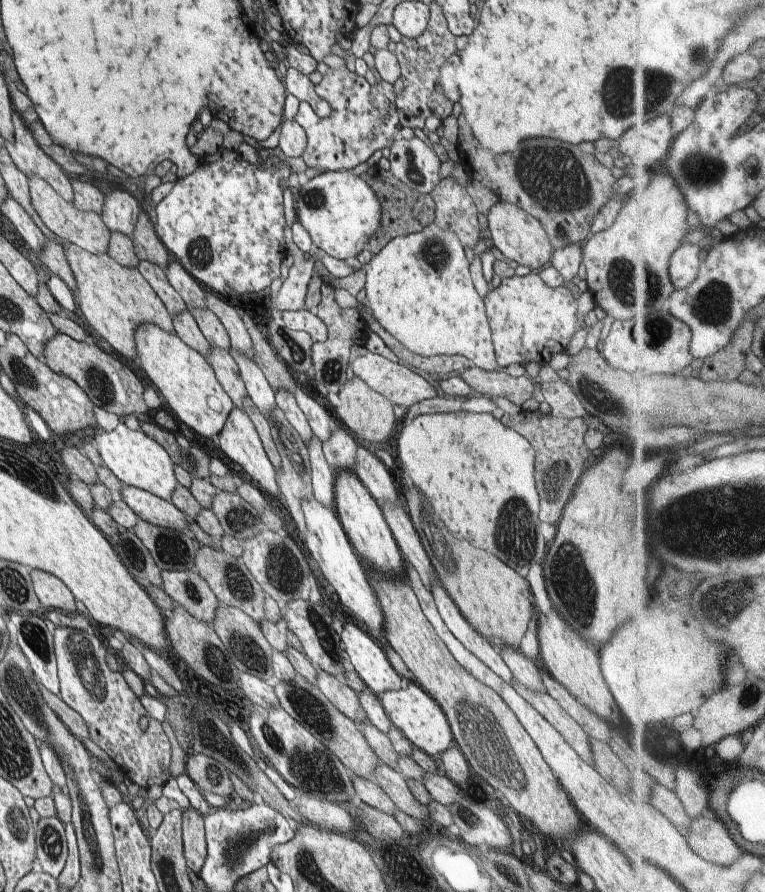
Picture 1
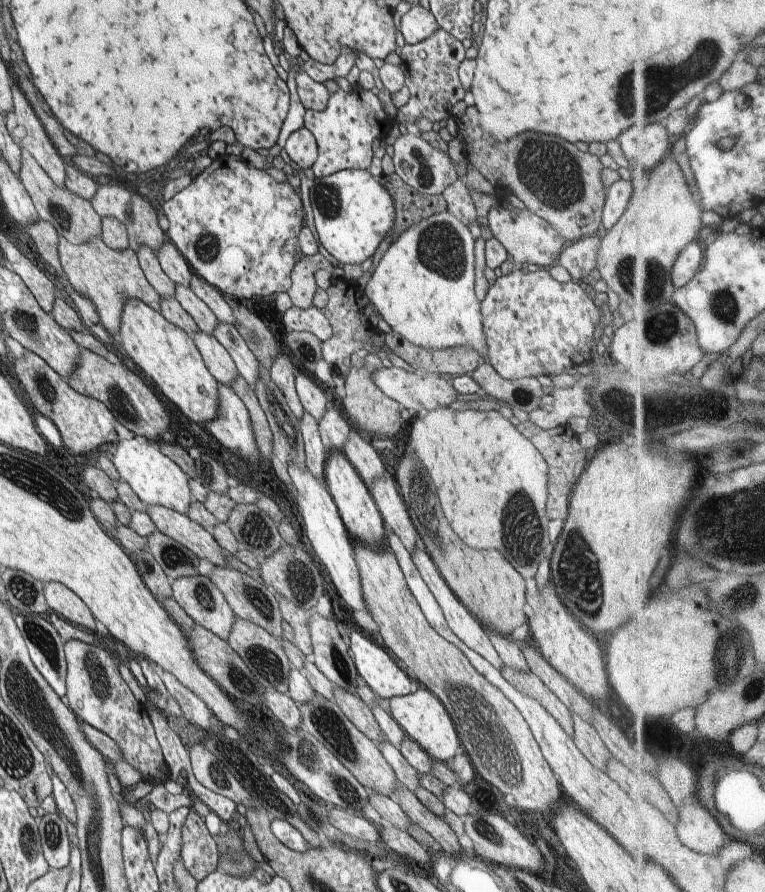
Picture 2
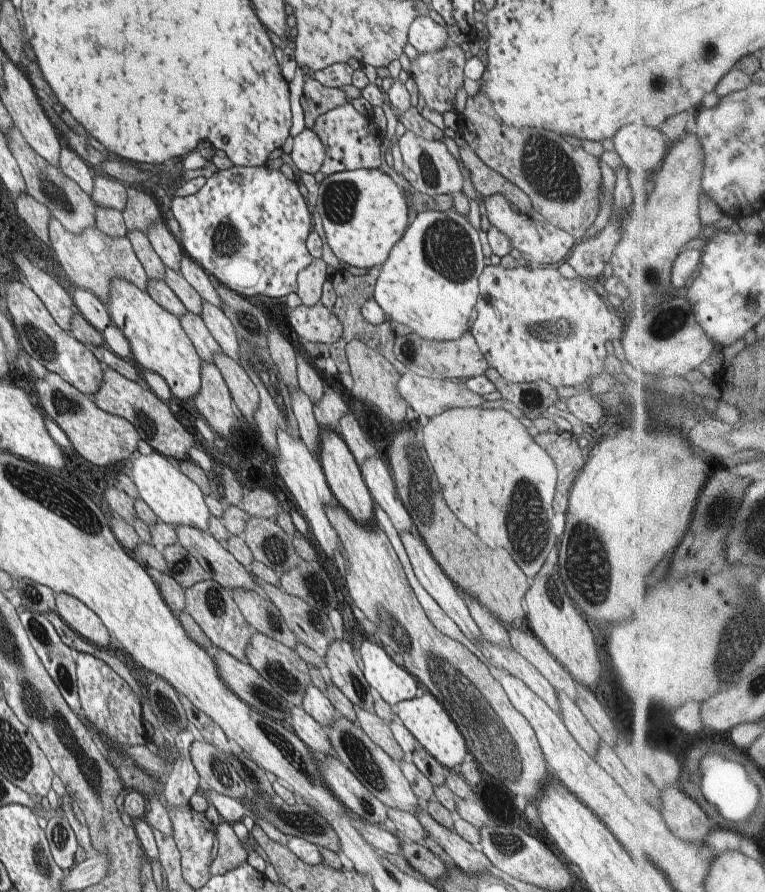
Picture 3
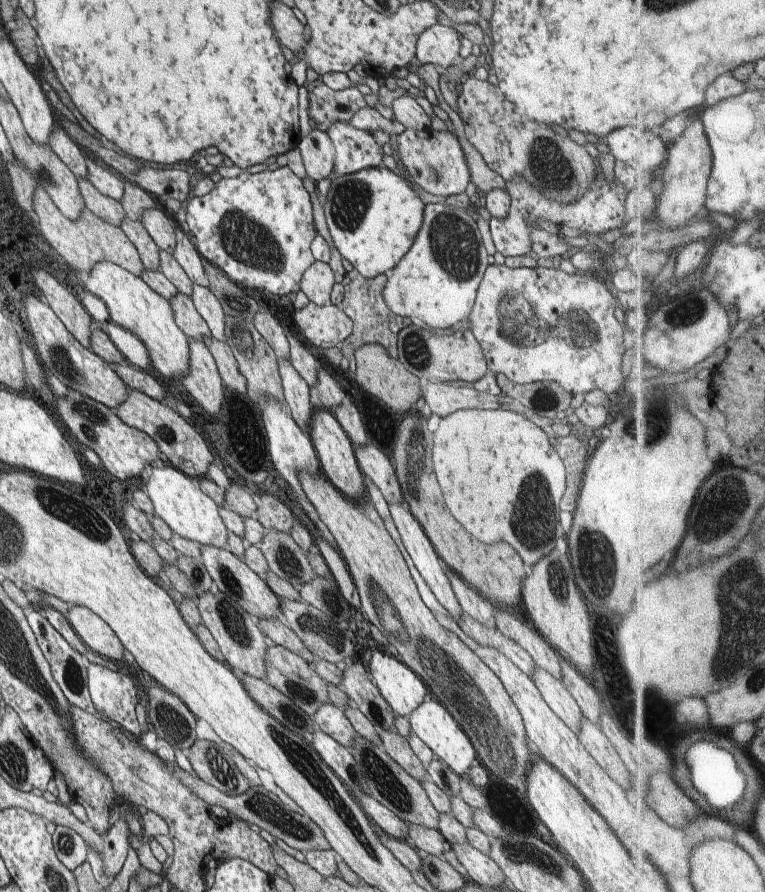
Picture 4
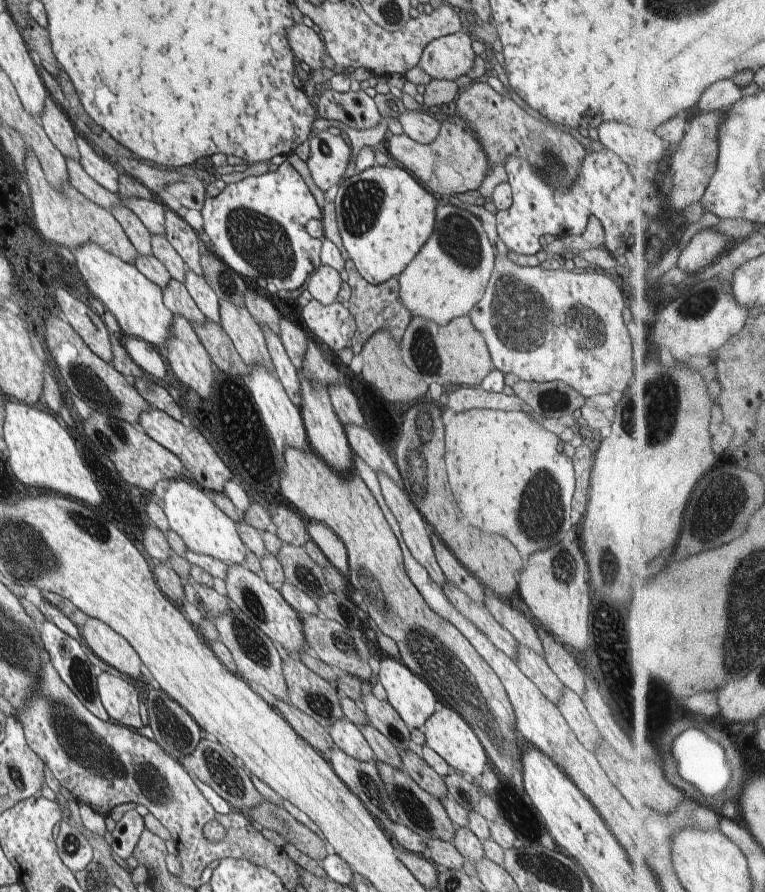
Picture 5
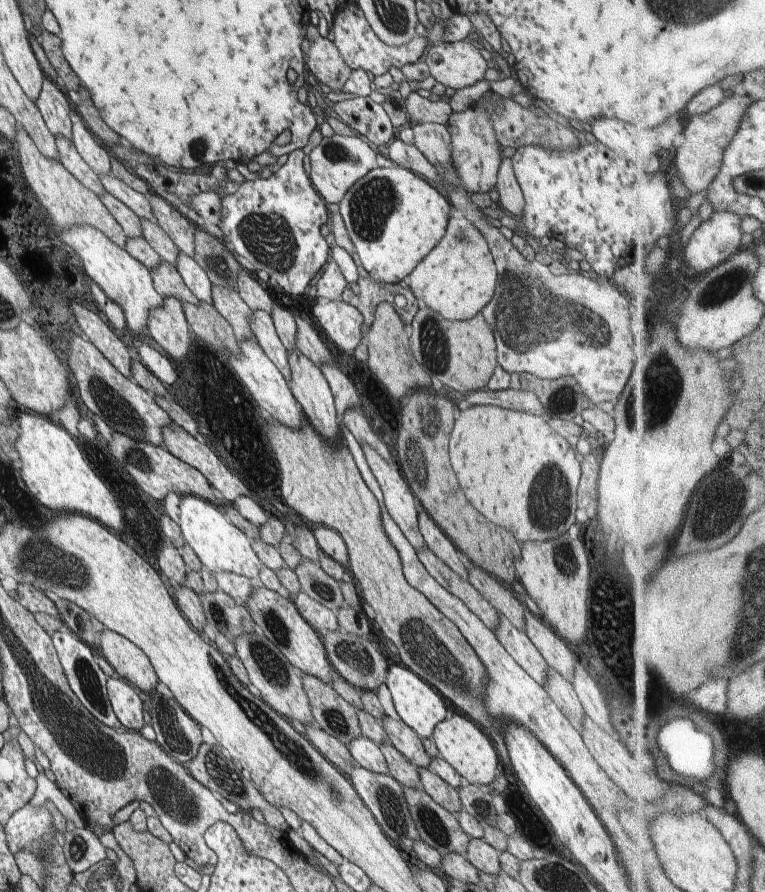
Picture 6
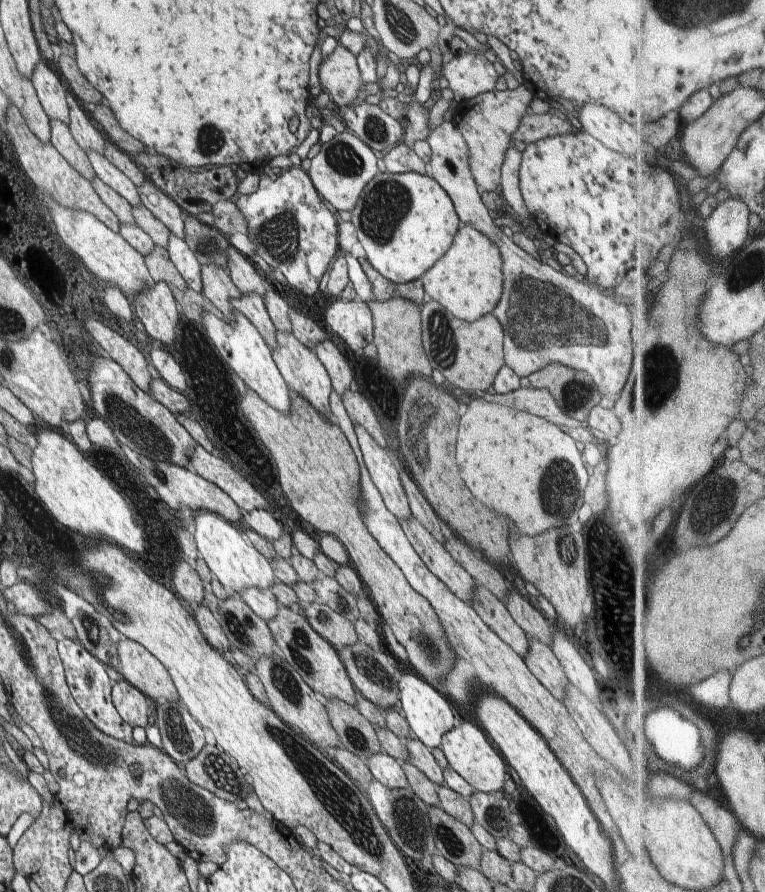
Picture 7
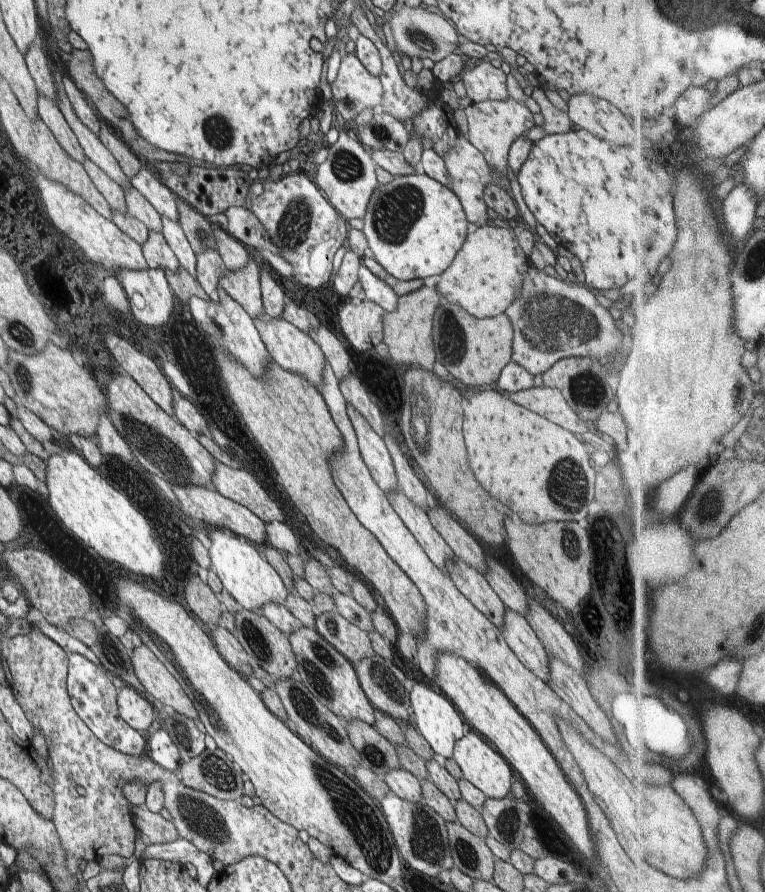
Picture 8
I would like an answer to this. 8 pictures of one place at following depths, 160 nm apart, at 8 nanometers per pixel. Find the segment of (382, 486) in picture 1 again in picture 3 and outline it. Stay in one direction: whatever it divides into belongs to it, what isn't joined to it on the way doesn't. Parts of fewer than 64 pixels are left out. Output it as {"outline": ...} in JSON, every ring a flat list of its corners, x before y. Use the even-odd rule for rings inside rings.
{"outline":[[349,411,346,416,342,416,338,433,360,468,366,460,370,460,372,456,377,455,376,448,368,442,366,435,362,432,357,414]]}

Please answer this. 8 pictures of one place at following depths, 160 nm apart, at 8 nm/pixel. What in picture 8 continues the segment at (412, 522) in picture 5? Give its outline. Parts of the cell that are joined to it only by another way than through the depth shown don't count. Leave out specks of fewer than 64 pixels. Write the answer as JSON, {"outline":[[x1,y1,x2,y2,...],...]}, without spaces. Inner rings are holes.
{"outline":[[347,402,347,413,354,427,359,451,376,484,388,494,398,488,392,457,384,439,370,426,370,423]]}

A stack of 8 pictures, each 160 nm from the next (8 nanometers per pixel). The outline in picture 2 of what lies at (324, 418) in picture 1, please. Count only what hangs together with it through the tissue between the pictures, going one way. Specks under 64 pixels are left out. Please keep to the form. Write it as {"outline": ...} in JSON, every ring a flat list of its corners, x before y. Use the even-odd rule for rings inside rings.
{"outline":[[304,372,295,374,295,388,298,400,302,404,303,409,320,424,324,412,328,406,325,392,314,382,314,379]]}

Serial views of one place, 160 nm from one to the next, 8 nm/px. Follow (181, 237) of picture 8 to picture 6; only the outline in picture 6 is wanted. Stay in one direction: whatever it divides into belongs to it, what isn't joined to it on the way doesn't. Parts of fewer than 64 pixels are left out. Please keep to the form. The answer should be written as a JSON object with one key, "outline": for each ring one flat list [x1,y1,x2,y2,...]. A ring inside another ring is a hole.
{"outline":[[179,252,175,268,186,287,198,298,198,301,213,304,212,284,208,279,208,274,200,268,196,260,186,256,184,252]]}

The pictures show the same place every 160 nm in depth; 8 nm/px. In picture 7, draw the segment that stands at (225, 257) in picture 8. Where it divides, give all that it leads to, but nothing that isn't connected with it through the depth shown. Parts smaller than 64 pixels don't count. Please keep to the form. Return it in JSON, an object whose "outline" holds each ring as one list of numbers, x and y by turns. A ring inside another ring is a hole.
{"outline":[[230,243,227,246,227,268,232,282,241,294,258,293,262,298,265,293,263,278,256,271,254,262,240,254]]}

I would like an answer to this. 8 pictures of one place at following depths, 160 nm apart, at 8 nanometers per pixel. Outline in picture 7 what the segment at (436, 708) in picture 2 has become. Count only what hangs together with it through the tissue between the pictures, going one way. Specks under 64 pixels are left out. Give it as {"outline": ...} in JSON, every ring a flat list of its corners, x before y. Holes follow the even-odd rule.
{"outline":[[459,720,456,727,444,734,440,748,444,752,450,768,460,774,476,791,491,793,502,790,504,782,509,777,506,772,506,764,500,754,494,750,494,746,488,742,484,731,476,724]]}

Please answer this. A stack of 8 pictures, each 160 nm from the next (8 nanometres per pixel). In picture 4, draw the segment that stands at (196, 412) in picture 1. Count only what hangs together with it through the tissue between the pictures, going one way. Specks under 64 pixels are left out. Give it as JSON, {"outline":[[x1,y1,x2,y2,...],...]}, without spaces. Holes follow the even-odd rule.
{"outline":[[98,262,87,275,82,276,82,288,98,296,106,307,110,321,131,334,146,346,150,365,166,378,188,376,190,344,186,334,176,325,174,312,168,300,156,294,141,277,130,274,112,262]]}

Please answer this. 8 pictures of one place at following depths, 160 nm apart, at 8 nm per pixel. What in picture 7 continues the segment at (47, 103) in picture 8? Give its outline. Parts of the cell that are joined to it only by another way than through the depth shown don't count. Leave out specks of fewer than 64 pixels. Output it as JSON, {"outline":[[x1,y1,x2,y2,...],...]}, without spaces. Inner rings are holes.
{"outline":[[49,119,51,126,51,143,54,148,81,174,82,177,91,180,96,177,90,164,87,152,76,142,72,136,69,125,61,120]]}

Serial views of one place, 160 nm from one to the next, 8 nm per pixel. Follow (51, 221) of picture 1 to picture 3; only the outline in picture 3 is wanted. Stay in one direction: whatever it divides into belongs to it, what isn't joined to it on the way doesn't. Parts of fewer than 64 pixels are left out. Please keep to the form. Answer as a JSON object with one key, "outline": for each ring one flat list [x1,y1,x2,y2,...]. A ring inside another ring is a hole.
{"outline":[[16,126,8,130,7,144,20,168,27,193,34,200,38,200,40,204,44,204,50,210,51,216,54,216,60,222,64,230,70,234,80,234,86,228,96,227,96,206,91,197,74,180,68,178,59,167,52,166,44,158,41,158,40,154,32,150]]}

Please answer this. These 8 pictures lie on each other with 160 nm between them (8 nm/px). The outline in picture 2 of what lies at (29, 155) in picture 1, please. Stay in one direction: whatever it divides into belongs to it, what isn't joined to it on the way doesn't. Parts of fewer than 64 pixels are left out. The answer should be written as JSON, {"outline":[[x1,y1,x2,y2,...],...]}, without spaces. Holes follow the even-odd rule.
{"outline":[[13,82,12,86,13,108,12,112,5,114,6,128,10,138,14,140,20,150,32,154,32,158,40,164,45,174,56,186,65,187,66,161,52,146,48,134,41,126,30,102,26,100,21,88]]}

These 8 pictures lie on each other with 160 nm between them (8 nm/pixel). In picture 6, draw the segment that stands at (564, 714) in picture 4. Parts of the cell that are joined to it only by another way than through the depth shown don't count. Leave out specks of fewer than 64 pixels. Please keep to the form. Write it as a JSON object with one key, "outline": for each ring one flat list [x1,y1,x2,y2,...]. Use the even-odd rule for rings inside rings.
{"outline":[[498,613,494,634,506,652,542,686,547,678,548,664,524,631,516,628,505,614]]}

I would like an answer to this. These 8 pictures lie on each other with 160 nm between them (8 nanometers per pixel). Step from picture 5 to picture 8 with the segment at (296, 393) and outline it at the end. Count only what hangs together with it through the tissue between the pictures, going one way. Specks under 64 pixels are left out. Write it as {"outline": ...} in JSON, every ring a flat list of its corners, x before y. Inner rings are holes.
{"outline":[[251,253,249,256,249,261,242,268,235,271,227,269,221,276,219,284,254,320,256,317,263,315,265,310,261,299,260,271]]}

